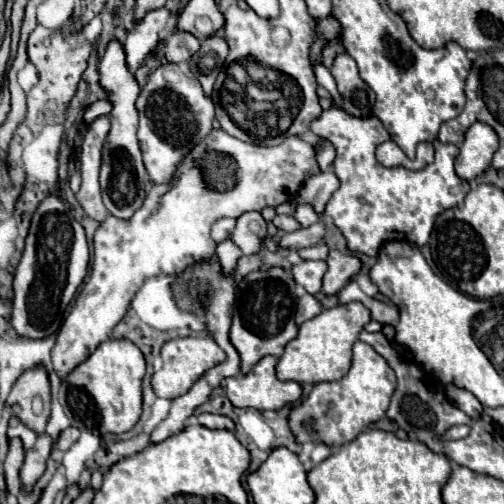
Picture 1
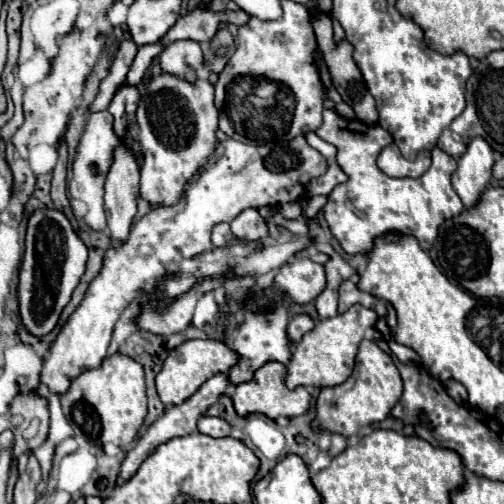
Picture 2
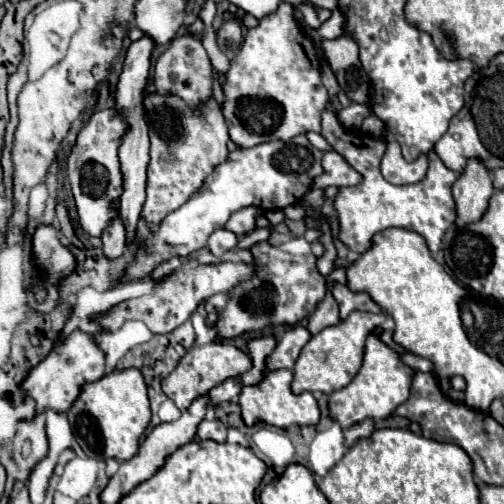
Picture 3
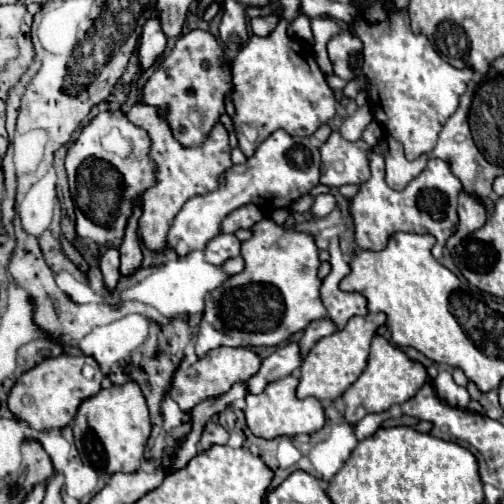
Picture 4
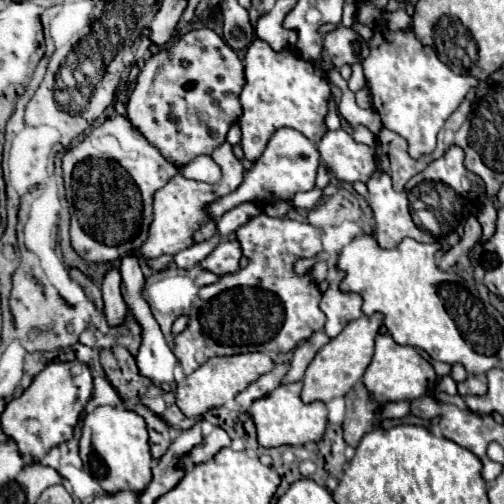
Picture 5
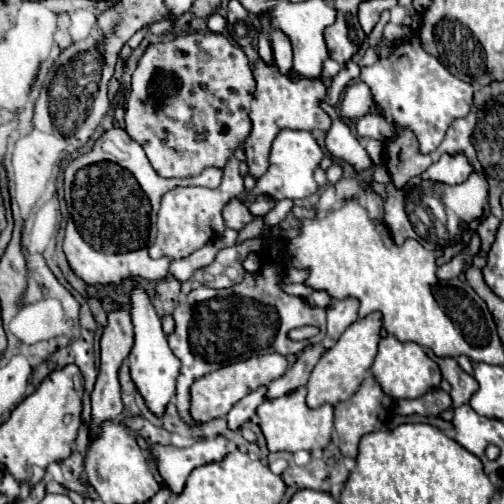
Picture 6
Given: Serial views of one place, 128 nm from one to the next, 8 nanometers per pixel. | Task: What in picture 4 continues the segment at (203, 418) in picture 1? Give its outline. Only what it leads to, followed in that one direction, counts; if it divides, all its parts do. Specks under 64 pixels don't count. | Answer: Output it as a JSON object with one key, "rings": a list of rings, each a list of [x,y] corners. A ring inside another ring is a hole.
{"rings":[[[208,422],[206,428],[204,428],[204,432],[202,432],[200,448],[202,448],[202,450],[208,450],[208,448],[212,448],[214,444],[228,444],[228,432],[226,432],[220,424]]]}

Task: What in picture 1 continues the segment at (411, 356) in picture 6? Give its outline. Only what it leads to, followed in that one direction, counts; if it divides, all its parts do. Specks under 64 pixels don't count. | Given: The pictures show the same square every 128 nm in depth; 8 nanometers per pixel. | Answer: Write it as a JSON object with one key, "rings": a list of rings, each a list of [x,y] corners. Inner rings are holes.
{"rings":[[[358,340],[354,344],[354,358],[348,374],[336,382],[316,384],[314,390],[302,402],[294,404],[290,412],[290,428],[298,444],[322,442],[332,448],[340,448],[342,444],[352,442],[366,426],[378,422],[386,414],[394,390],[396,390],[394,370],[370,344]]]}

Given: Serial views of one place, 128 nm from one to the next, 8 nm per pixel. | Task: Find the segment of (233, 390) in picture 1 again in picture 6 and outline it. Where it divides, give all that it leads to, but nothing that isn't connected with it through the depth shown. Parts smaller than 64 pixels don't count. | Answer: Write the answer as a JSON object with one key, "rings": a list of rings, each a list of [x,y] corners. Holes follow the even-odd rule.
{"rings":[[[298,388],[282,398],[276,400],[266,400],[258,406],[258,416],[260,416],[260,428],[262,434],[266,436],[268,450],[270,452],[298,452],[306,450],[312,452],[316,448],[326,448],[332,440],[332,418],[334,418],[334,408],[330,404],[324,404],[316,410],[306,406],[306,388]]]}

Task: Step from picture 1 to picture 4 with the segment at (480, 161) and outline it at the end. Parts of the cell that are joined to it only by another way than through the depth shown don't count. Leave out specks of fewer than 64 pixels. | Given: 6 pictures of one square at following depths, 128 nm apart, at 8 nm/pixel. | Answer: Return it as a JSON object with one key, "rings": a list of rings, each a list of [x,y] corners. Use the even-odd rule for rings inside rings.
{"rings":[[[462,192],[460,202],[458,202],[458,216],[460,216],[460,226],[458,226],[456,234],[452,234],[446,242],[448,250],[454,250],[468,234],[480,230],[488,218],[488,212],[476,200],[476,196],[468,196],[468,192]]]}

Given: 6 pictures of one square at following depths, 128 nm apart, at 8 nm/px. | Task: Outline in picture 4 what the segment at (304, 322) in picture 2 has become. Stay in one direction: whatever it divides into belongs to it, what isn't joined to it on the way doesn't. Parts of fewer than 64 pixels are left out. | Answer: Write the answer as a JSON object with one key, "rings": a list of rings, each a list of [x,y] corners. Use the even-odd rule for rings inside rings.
{"rings":[[[288,342],[278,346],[276,352],[262,362],[260,372],[252,376],[248,382],[244,382],[248,394],[260,394],[266,388],[266,384],[294,374],[300,368],[300,364],[302,364],[302,358],[300,358],[298,344]]]}

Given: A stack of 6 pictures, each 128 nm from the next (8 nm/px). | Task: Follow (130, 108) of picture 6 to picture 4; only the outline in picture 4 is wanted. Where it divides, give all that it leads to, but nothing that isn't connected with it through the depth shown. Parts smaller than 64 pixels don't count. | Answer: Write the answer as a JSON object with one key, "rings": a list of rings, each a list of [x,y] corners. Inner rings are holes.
{"rings":[[[192,30],[178,38],[168,56],[146,80],[140,102],[158,108],[160,116],[170,124],[172,136],[184,148],[202,146],[220,116],[224,114],[224,98],[232,94],[230,66],[224,66],[226,54],[218,40],[206,30]]]}

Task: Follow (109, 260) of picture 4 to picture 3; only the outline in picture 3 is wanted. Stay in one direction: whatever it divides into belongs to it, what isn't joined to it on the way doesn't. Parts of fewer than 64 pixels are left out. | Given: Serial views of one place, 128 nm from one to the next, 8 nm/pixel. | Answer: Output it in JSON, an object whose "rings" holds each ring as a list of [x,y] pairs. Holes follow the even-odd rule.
{"rings":[[[116,218],[106,230],[104,230],[104,236],[102,236],[102,242],[104,242],[104,256],[106,258],[118,258],[122,256],[124,252],[124,246],[126,246],[126,232],[124,232],[124,224],[120,218]]]}

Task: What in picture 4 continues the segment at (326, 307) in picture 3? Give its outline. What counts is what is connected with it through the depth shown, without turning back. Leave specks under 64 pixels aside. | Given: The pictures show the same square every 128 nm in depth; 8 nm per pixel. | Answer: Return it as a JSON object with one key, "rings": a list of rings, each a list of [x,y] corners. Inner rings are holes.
{"rings":[[[322,318],[322,320],[312,322],[312,324],[304,330],[304,334],[302,334],[300,342],[298,342],[298,344],[300,344],[300,356],[304,358],[320,338],[332,336],[334,332],[336,332],[336,326],[334,326],[328,318]]]}

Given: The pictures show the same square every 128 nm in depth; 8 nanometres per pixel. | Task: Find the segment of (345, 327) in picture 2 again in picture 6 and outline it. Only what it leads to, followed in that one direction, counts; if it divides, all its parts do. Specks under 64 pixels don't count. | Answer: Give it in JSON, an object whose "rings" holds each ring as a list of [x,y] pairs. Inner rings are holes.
{"rings":[[[372,312],[362,320],[356,320],[342,336],[340,340],[322,354],[322,358],[318,360],[316,368],[312,370],[312,376],[306,384],[308,396],[306,396],[306,404],[308,408],[318,408],[322,404],[332,404],[336,406],[342,400],[348,400],[362,384],[366,372],[370,370],[374,356],[378,352],[378,340],[380,340],[380,330],[382,330],[382,314],[380,312]]]}

